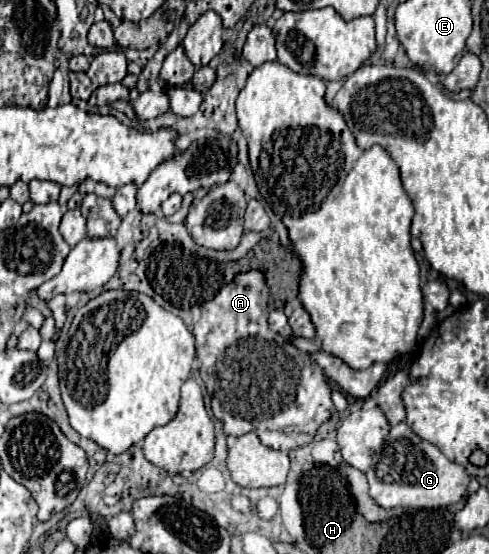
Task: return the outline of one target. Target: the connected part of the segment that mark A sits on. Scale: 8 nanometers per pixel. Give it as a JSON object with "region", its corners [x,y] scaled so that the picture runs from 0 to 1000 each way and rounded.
{"region":[[[505,489],[505,493],[489,493],[481,496],[481,504],[472,511],[464,511],[431,543],[415,547],[411,551],[411,576],[407,583],[399,587],[395,594],[395,605],[403,612],[403,648],[411,652],[411,670],[423,670],[423,677],[436,677],[440,684],[440,695],[436,695],[436,713],[431,713],[431,735],[436,735],[436,749],[456,764],[456,778],[460,785],[481,785],[481,789],[493,789],[501,782],[526,782],[530,792],[554,807],[554,810],[607,810],[607,807],[620,807],[620,803],[632,803],[648,782],[648,774],[673,760],[673,753],[681,749],[685,735],[677,727],[677,702],[673,695],[665,691],[665,677],[656,670],[656,662],[648,662],[648,655],[640,655],[636,641],[632,637],[620,637],[611,634],[595,616],[579,612],[571,601],[554,597],[550,594],[550,518],[542,511],[542,496],[534,489]]]}

